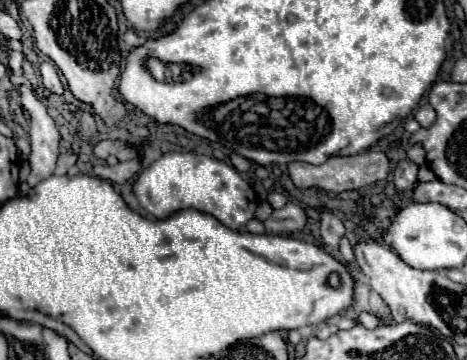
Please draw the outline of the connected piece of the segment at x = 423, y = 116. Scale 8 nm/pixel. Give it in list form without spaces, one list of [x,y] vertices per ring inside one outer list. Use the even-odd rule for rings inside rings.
[[[424,104],[424,106],[420,106],[420,108],[416,110],[414,118],[420,122],[422,128],[428,128],[428,126],[434,124],[434,120],[436,120],[436,112],[434,112],[434,108],[432,108],[430,104]]]

